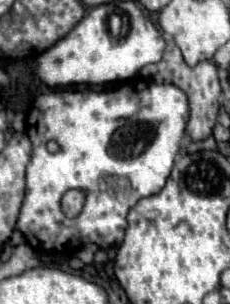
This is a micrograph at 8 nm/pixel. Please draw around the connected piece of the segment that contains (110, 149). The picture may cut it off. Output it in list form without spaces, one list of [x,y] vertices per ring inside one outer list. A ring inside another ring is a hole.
[[[127,81],[103,91],[51,91],[35,99],[35,109],[27,119],[27,135],[31,139],[33,151],[27,163],[27,195],[17,219],[17,229],[27,237],[31,245],[37,241],[47,247],[81,247],[85,243],[95,243],[101,249],[119,245],[127,229],[127,213],[141,199],[155,195],[163,189],[175,157],[179,153],[181,139],[185,137],[185,127],[189,121],[189,101],[187,95],[175,85],[157,85],[153,81]],[[53,139],[59,145],[57,153],[47,151],[47,141]],[[67,189],[83,189],[87,193],[85,207],[77,219],[65,219],[59,209],[59,197]]]

